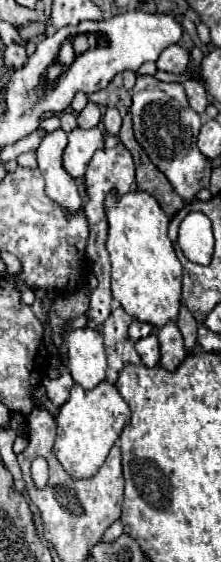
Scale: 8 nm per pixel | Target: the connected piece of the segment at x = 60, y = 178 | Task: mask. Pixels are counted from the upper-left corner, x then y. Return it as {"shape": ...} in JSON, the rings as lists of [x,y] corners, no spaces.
{"shape":[[[55,129],[45,135],[37,149],[39,169],[47,183],[47,195],[57,201],[63,209],[75,213],[83,207],[81,197],[77,193],[75,179],[65,171],[61,155],[67,145],[67,133],[63,129]]]}

